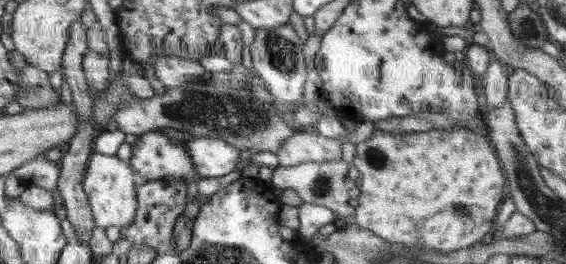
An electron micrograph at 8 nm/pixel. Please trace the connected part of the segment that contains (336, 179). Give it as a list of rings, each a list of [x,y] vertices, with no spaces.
[[[331,160],[329,162],[302,162],[295,166],[279,165],[272,174],[269,184],[274,189],[291,189],[301,198],[303,204],[315,204],[325,206],[333,210],[338,218],[351,221],[354,217],[354,208],[348,202],[350,200],[349,190],[357,185],[356,182],[347,176],[349,165],[347,161]]]

